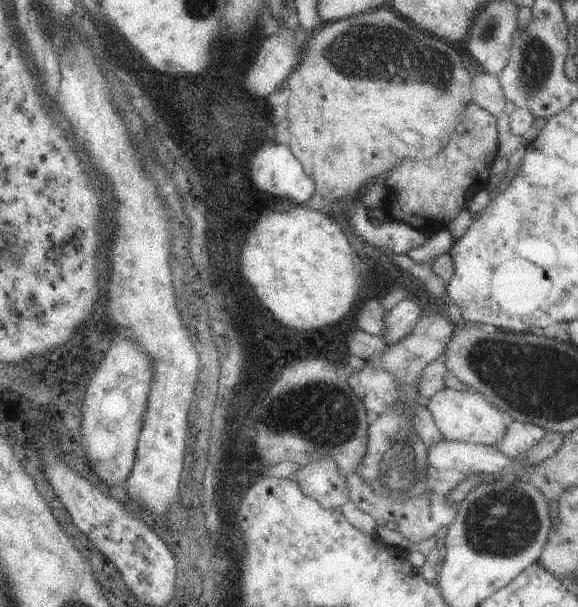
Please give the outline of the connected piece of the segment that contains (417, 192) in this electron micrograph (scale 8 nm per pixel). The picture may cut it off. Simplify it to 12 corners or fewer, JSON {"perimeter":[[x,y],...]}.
{"perimeter":[[472,102],[424,161],[382,177],[387,220],[427,235],[491,188],[497,117]]}

